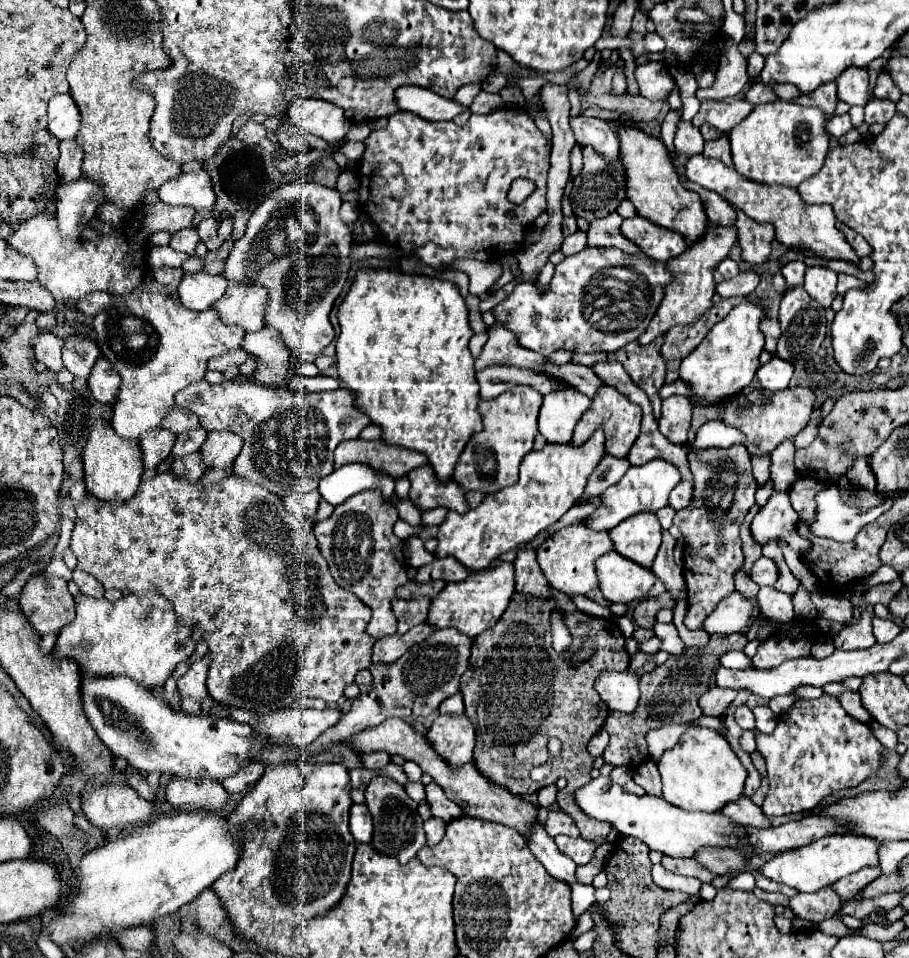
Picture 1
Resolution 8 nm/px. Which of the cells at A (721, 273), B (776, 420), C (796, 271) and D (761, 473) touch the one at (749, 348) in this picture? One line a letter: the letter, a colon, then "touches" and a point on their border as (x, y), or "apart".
A: apart
B: touches (729, 395)
C: apart
D: apart

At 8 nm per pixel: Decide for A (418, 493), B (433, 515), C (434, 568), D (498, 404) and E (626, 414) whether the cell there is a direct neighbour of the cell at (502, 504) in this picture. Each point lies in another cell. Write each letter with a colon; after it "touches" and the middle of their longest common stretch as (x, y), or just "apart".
A: touches (458, 512)
B: touches (445, 519)
C: touches (456, 559)
D: touches (517, 479)
E: touches (591, 435)

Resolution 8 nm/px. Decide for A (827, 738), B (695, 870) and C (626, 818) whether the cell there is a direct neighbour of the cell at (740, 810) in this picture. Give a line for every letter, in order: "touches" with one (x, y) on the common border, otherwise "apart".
A: touches (763, 813)
B: apart
C: touches (730, 819)

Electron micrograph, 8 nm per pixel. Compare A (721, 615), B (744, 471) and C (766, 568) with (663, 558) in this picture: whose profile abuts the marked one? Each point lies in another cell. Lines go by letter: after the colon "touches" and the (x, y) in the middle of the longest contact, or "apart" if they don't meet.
A: apart
B: touches (684, 578)
C: apart

